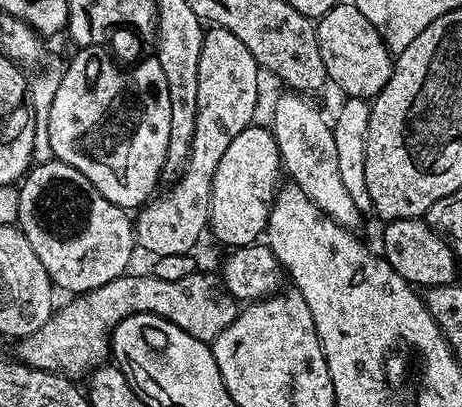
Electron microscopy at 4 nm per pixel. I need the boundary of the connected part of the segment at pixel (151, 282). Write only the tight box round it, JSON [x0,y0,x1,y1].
[16,272,238,380]

